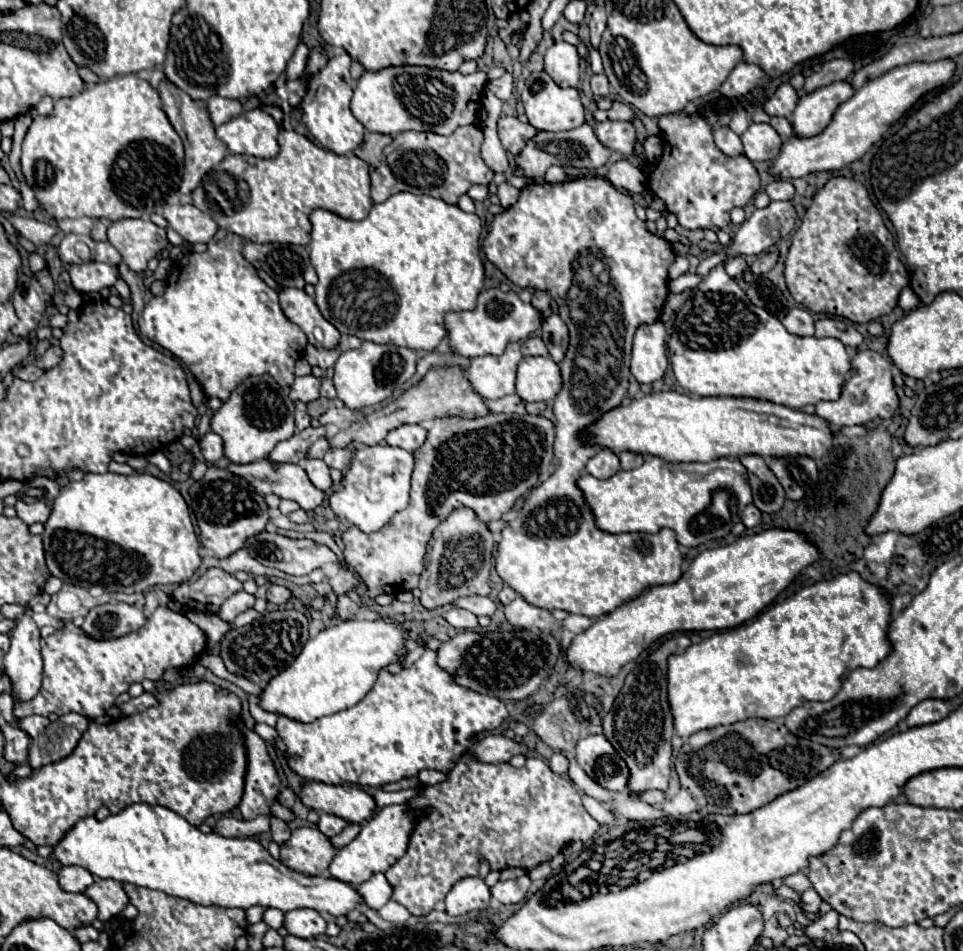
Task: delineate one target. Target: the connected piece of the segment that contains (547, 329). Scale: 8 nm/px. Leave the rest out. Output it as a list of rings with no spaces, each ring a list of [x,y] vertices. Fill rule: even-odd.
[[[551,314],[545,322],[543,322],[543,334],[541,338],[545,340],[547,348],[549,348],[549,356],[555,362],[561,362],[565,352],[567,352],[567,344],[569,344],[569,332],[567,326],[563,324],[563,320],[559,318],[559,314]]]

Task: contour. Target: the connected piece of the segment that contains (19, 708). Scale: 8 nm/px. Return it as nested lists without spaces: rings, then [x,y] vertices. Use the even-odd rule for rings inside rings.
[[[159,606],[147,618],[147,622],[141,626],[139,632],[131,632],[119,640],[91,640],[73,622],[67,622],[63,630],[57,630],[55,634],[43,638],[40,645],[43,664],[45,664],[40,691],[33,700],[15,704],[15,718],[25,718],[29,714],[47,716],[51,712],[55,712],[59,716],[69,714],[69,712],[77,712],[77,714],[83,714],[87,718],[103,716],[105,710],[113,706],[115,698],[119,694],[127,692],[133,682],[143,682],[145,678],[157,682],[157,680],[161,680],[163,672],[169,668],[191,666],[207,650],[207,636],[197,624],[193,624],[183,614],[173,612],[167,606]]]

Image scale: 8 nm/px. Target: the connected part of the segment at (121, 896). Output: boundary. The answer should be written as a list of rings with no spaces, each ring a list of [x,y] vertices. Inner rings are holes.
[[[95,878],[95,882],[83,894],[97,904],[97,910],[99,910],[97,918],[101,922],[107,922],[113,916],[119,916],[121,910],[129,904],[127,894],[123,892],[123,886],[109,878],[107,880]]]

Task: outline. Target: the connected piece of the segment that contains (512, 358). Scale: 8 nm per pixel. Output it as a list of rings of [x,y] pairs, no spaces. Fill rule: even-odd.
[[[515,342],[507,346],[503,356],[481,356],[471,360],[465,376],[481,398],[503,398],[515,392],[515,372],[521,358],[519,344]]]

